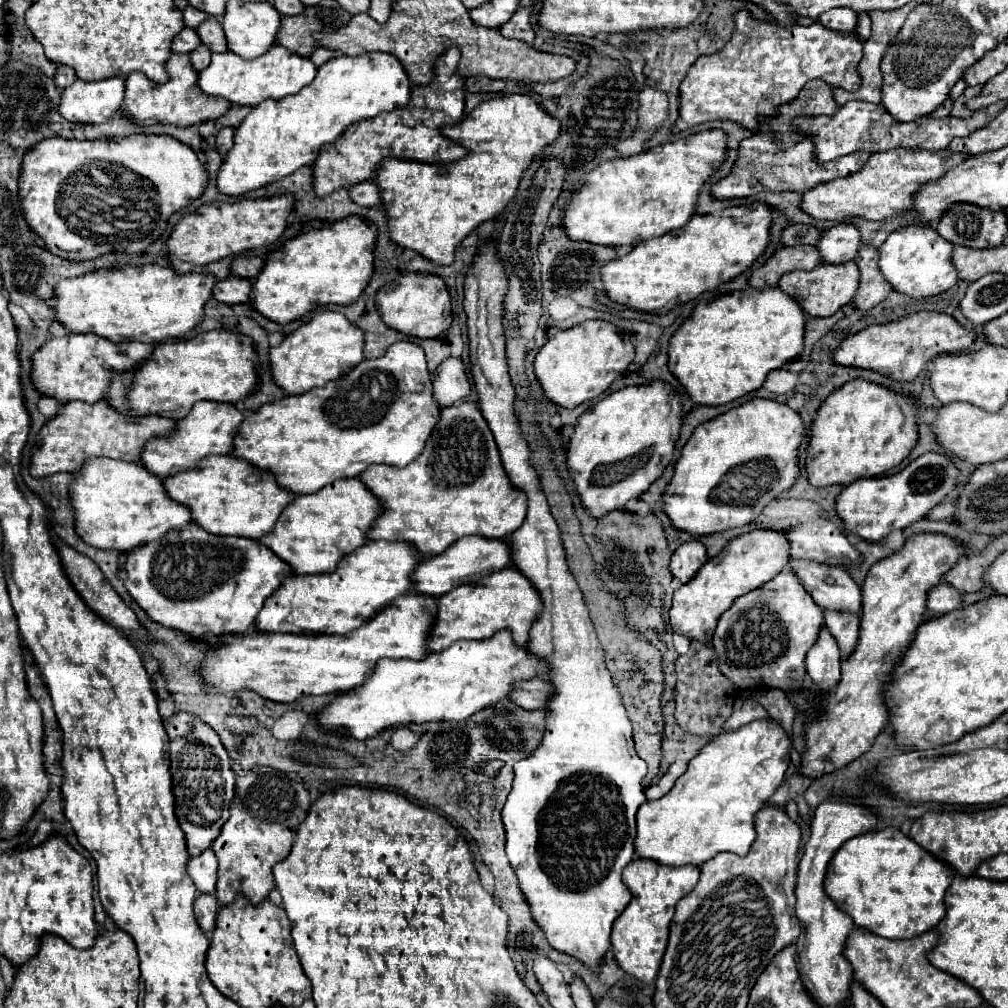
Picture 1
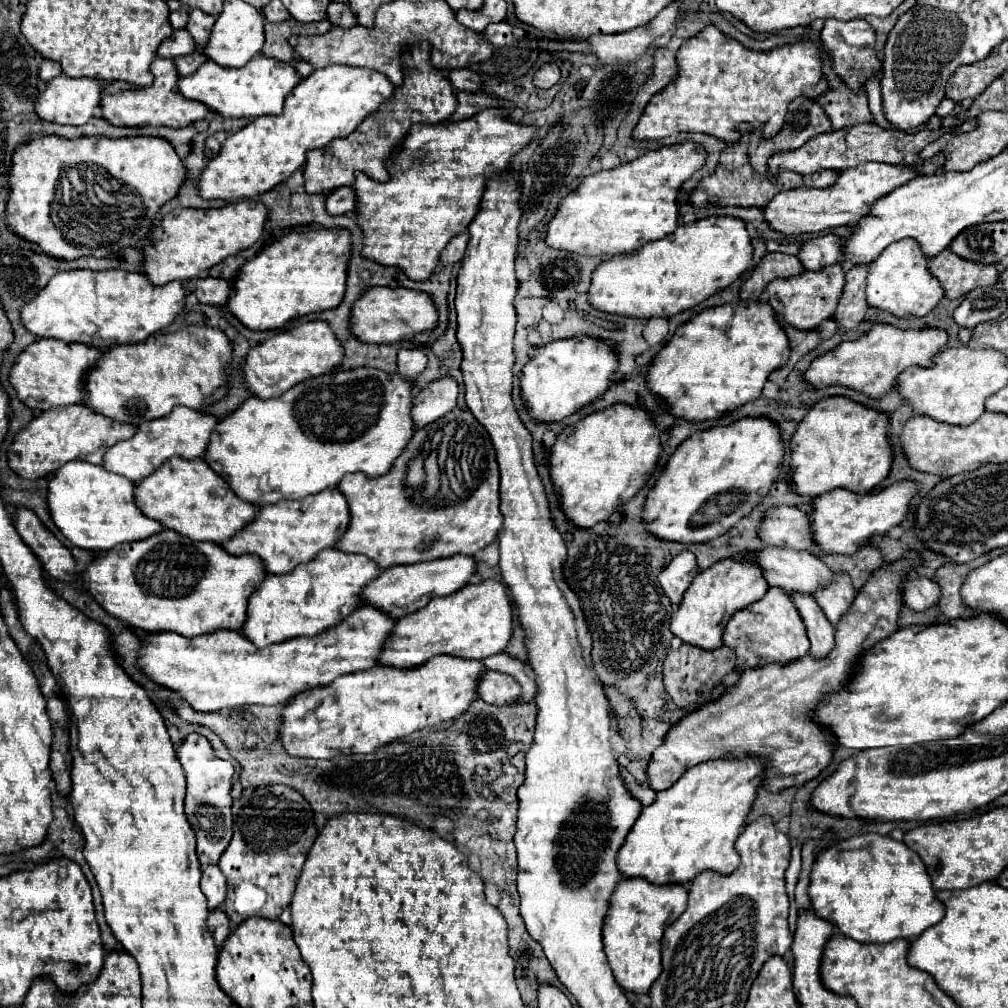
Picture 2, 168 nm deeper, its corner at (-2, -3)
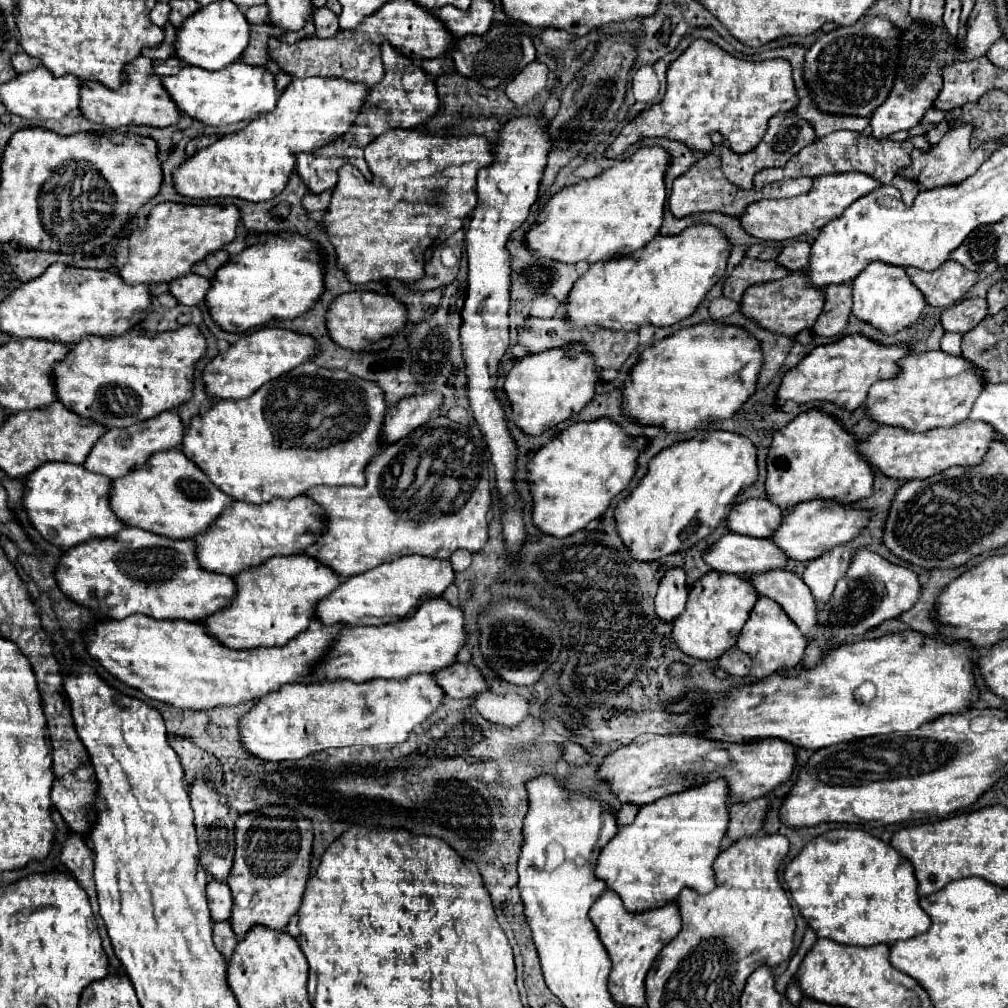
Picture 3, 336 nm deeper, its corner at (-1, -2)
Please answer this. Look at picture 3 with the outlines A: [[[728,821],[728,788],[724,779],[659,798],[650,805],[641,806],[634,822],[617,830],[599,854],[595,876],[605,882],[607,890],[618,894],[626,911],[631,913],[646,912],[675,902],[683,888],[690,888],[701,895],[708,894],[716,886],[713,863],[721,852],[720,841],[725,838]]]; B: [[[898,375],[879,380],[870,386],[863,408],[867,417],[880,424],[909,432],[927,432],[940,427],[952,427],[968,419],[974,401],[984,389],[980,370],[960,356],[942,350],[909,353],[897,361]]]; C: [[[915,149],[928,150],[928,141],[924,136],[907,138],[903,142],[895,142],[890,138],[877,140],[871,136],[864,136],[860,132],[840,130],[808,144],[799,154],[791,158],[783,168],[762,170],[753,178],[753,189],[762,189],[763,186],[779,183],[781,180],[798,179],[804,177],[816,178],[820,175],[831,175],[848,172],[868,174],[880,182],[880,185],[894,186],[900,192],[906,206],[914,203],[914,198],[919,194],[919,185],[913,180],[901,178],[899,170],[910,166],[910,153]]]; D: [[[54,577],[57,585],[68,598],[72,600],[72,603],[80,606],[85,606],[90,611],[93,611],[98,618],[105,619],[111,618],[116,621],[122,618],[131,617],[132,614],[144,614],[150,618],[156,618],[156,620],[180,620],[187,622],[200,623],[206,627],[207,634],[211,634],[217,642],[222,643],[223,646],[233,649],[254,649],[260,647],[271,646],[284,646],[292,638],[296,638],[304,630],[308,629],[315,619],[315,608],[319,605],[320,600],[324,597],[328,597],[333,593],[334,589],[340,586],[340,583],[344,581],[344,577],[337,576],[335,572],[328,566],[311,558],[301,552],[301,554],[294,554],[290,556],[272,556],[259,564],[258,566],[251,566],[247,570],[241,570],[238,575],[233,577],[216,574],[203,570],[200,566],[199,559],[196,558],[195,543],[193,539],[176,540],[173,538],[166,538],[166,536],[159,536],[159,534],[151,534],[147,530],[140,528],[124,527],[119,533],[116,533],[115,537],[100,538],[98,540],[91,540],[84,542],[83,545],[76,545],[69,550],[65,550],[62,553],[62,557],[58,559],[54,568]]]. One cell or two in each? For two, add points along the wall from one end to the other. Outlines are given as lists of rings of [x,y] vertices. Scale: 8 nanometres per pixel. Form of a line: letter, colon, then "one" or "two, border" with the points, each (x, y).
A: one
B: one
C: one
D: two, border (233, 577), (235, 592), (229, 603), (222, 609), (203, 617), (199, 622)

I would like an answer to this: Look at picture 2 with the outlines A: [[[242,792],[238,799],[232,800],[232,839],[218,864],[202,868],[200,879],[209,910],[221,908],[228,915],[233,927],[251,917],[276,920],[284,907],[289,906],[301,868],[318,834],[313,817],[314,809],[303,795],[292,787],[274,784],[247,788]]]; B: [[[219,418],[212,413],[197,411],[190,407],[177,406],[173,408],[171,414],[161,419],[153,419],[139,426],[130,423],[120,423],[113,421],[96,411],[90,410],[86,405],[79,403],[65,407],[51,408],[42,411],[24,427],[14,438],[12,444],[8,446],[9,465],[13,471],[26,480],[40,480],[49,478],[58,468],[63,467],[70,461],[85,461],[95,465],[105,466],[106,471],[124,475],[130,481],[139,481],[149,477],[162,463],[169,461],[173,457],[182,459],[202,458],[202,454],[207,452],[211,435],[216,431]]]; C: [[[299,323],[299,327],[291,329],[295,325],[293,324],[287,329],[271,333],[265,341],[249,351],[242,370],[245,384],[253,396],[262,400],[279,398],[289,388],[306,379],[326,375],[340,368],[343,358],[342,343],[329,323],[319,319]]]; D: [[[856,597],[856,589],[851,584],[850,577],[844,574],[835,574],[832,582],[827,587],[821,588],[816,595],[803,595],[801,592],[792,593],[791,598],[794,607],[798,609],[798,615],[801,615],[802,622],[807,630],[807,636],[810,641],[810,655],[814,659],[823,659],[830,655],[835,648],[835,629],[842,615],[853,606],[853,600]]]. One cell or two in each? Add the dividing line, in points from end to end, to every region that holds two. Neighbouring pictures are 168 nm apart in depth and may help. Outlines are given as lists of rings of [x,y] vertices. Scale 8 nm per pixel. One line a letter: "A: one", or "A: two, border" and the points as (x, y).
A: two, border (218, 864), (218, 869), (225, 877), (226, 884), (225, 897), (220, 907)
B: two, border (138, 426), (130, 437), (121, 439), (104, 453), (103, 465)
C: one
D: two, border (814, 596), (813, 598), (825, 617), (834, 625)

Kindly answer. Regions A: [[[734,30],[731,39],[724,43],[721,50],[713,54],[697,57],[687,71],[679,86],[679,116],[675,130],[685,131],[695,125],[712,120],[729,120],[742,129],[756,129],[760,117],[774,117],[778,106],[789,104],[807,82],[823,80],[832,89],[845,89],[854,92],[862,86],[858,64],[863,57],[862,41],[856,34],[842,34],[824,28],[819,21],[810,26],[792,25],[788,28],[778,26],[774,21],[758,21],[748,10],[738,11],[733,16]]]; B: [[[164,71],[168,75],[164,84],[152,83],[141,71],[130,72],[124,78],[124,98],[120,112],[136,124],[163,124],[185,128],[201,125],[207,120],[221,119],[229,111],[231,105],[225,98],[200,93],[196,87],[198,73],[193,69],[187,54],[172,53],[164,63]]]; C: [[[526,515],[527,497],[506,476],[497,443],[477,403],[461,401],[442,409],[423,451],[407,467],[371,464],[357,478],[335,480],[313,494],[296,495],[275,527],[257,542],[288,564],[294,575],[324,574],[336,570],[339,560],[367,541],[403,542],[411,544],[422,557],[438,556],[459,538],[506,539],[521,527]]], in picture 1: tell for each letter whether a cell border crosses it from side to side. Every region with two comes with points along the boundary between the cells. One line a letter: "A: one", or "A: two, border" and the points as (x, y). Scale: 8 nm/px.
A: one
B: one
C: two, border (358, 477), (378, 500), (381, 509), (380, 514), (366, 530), (368, 540)

